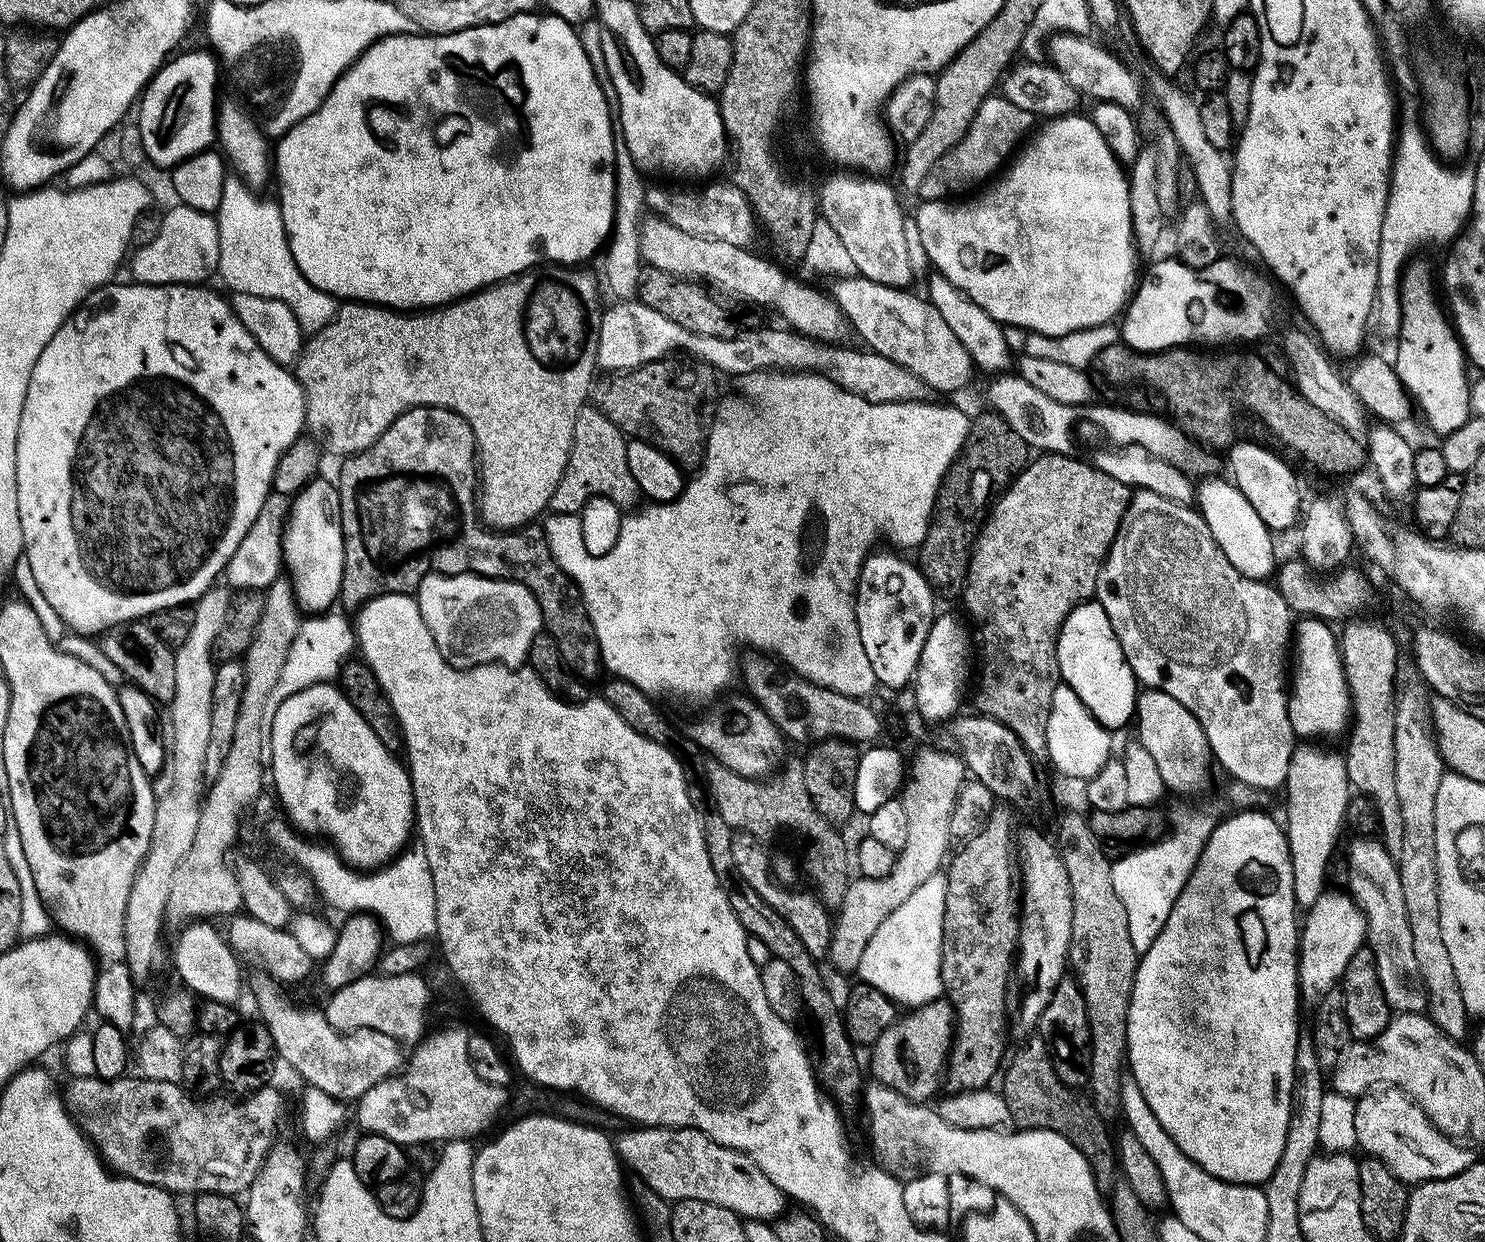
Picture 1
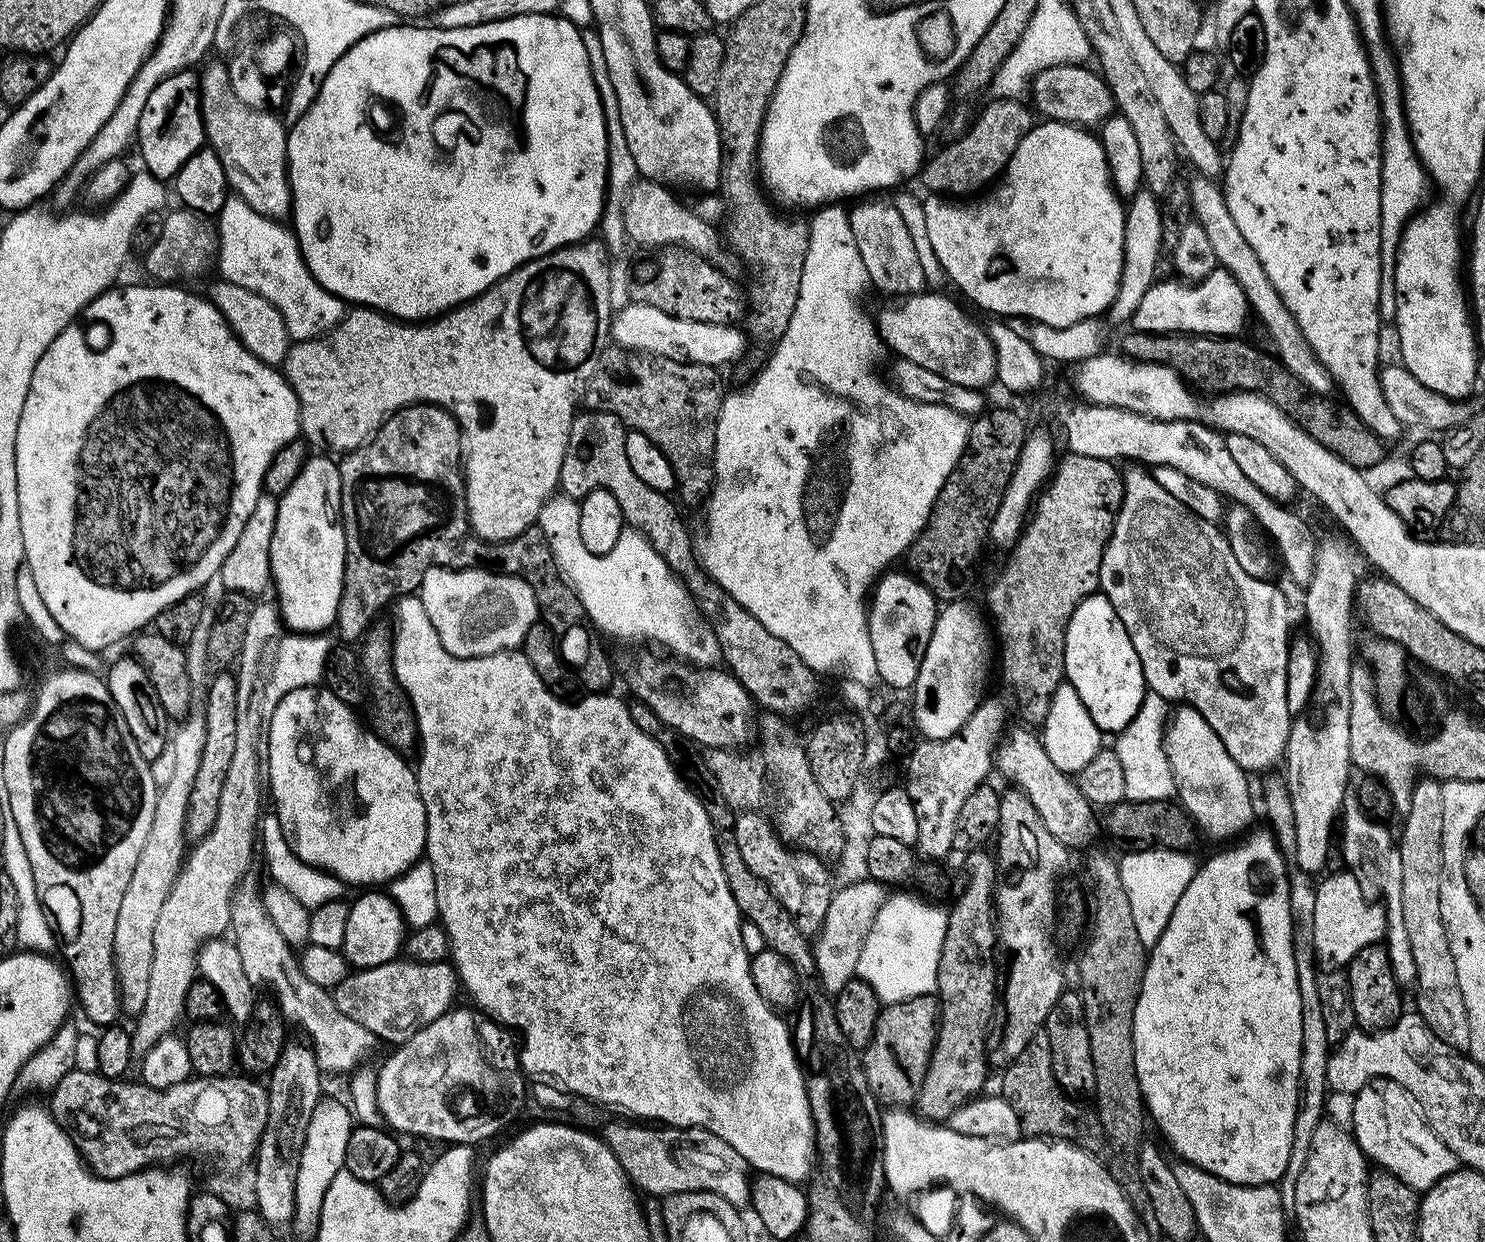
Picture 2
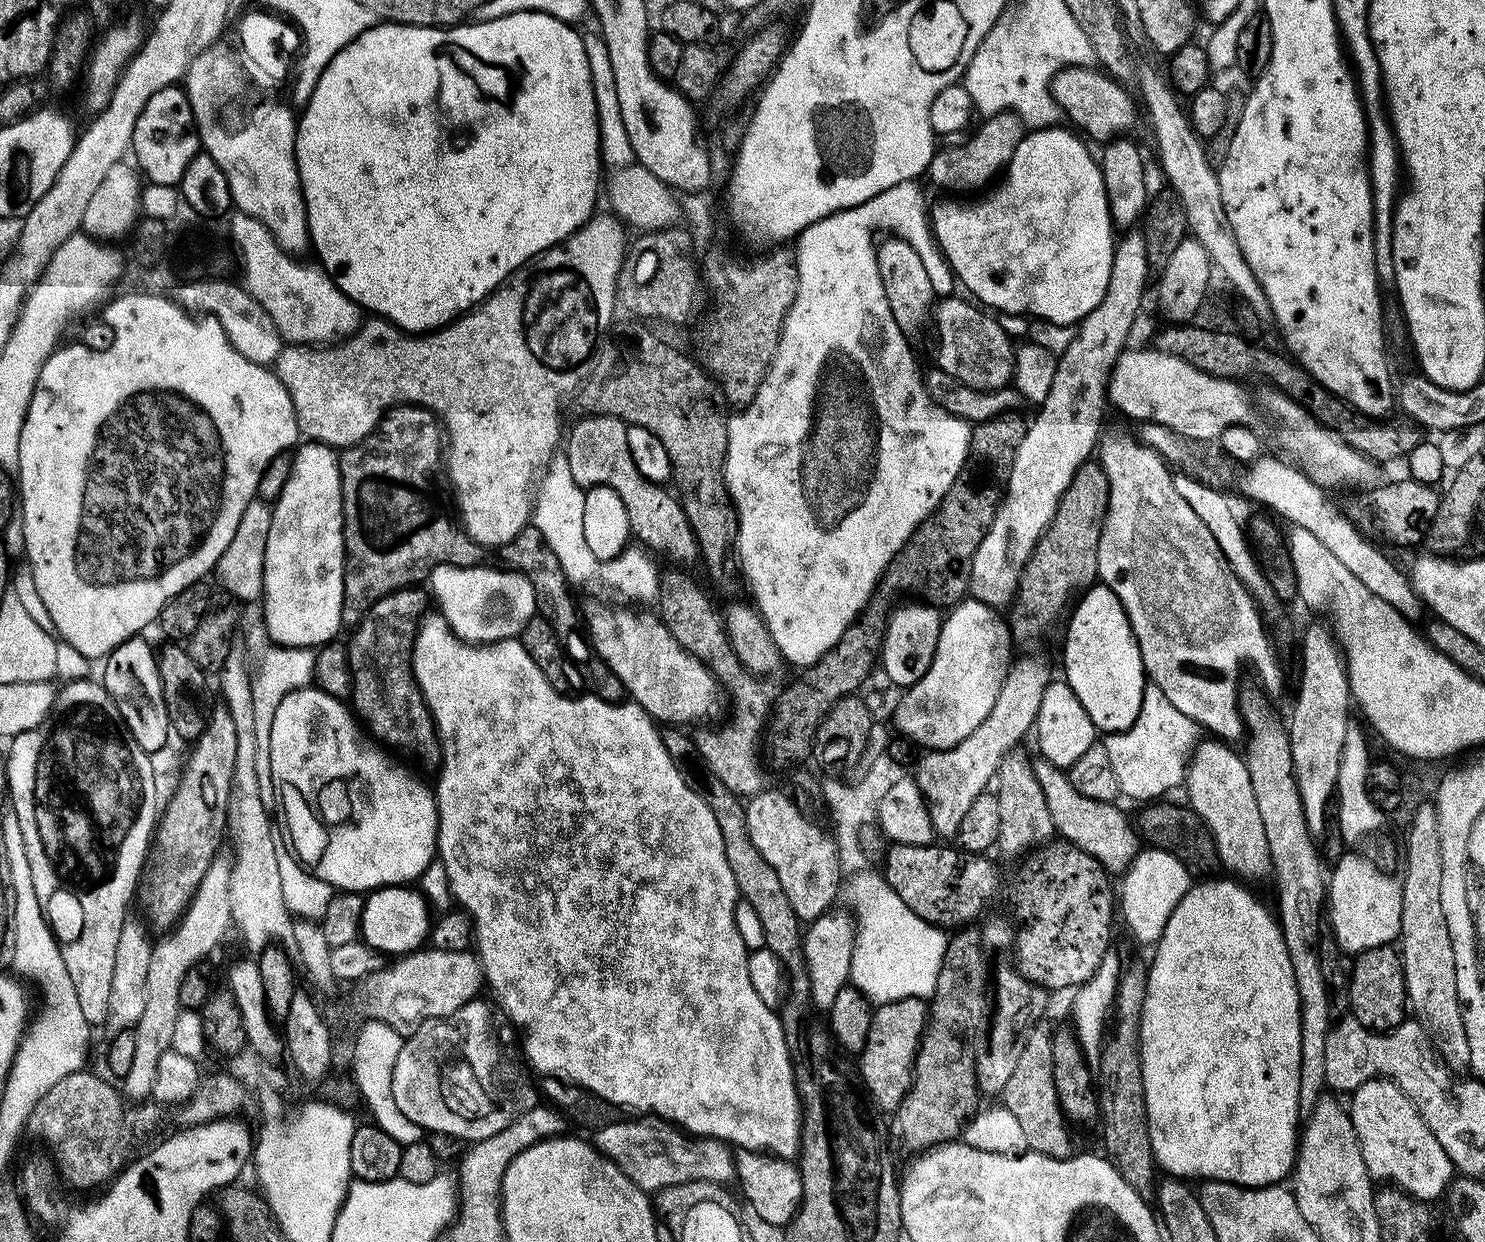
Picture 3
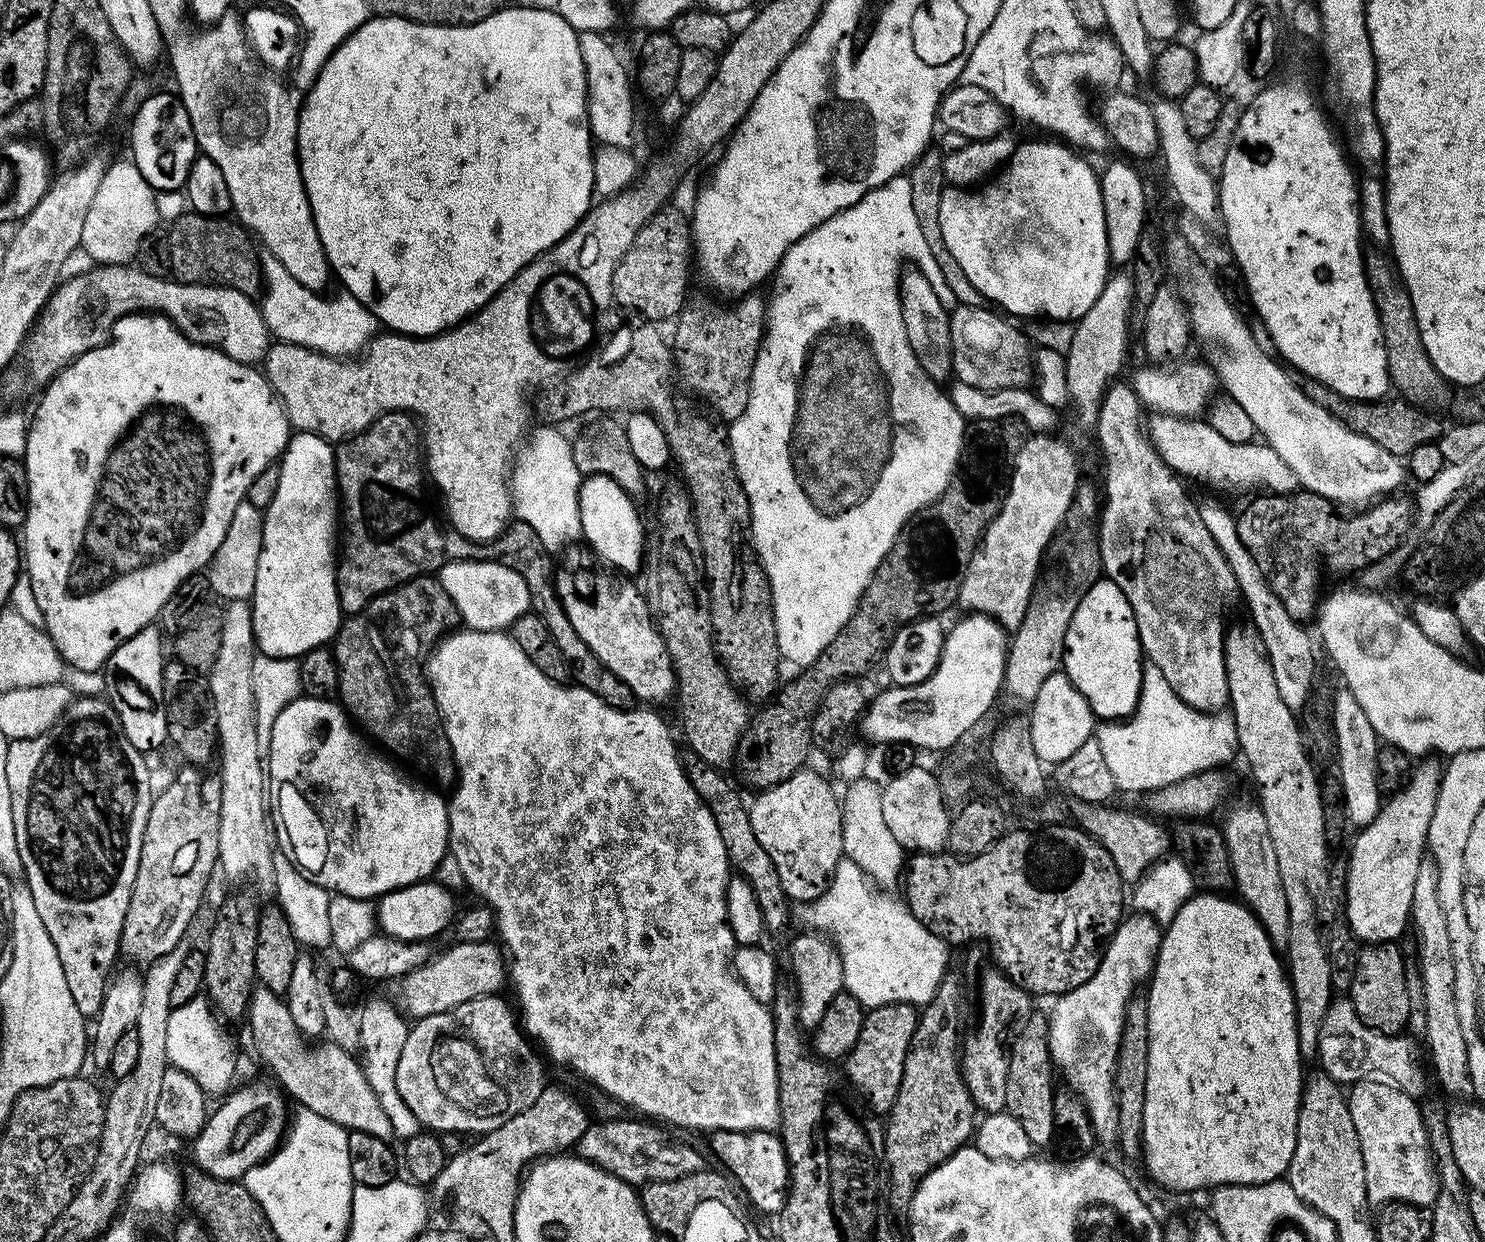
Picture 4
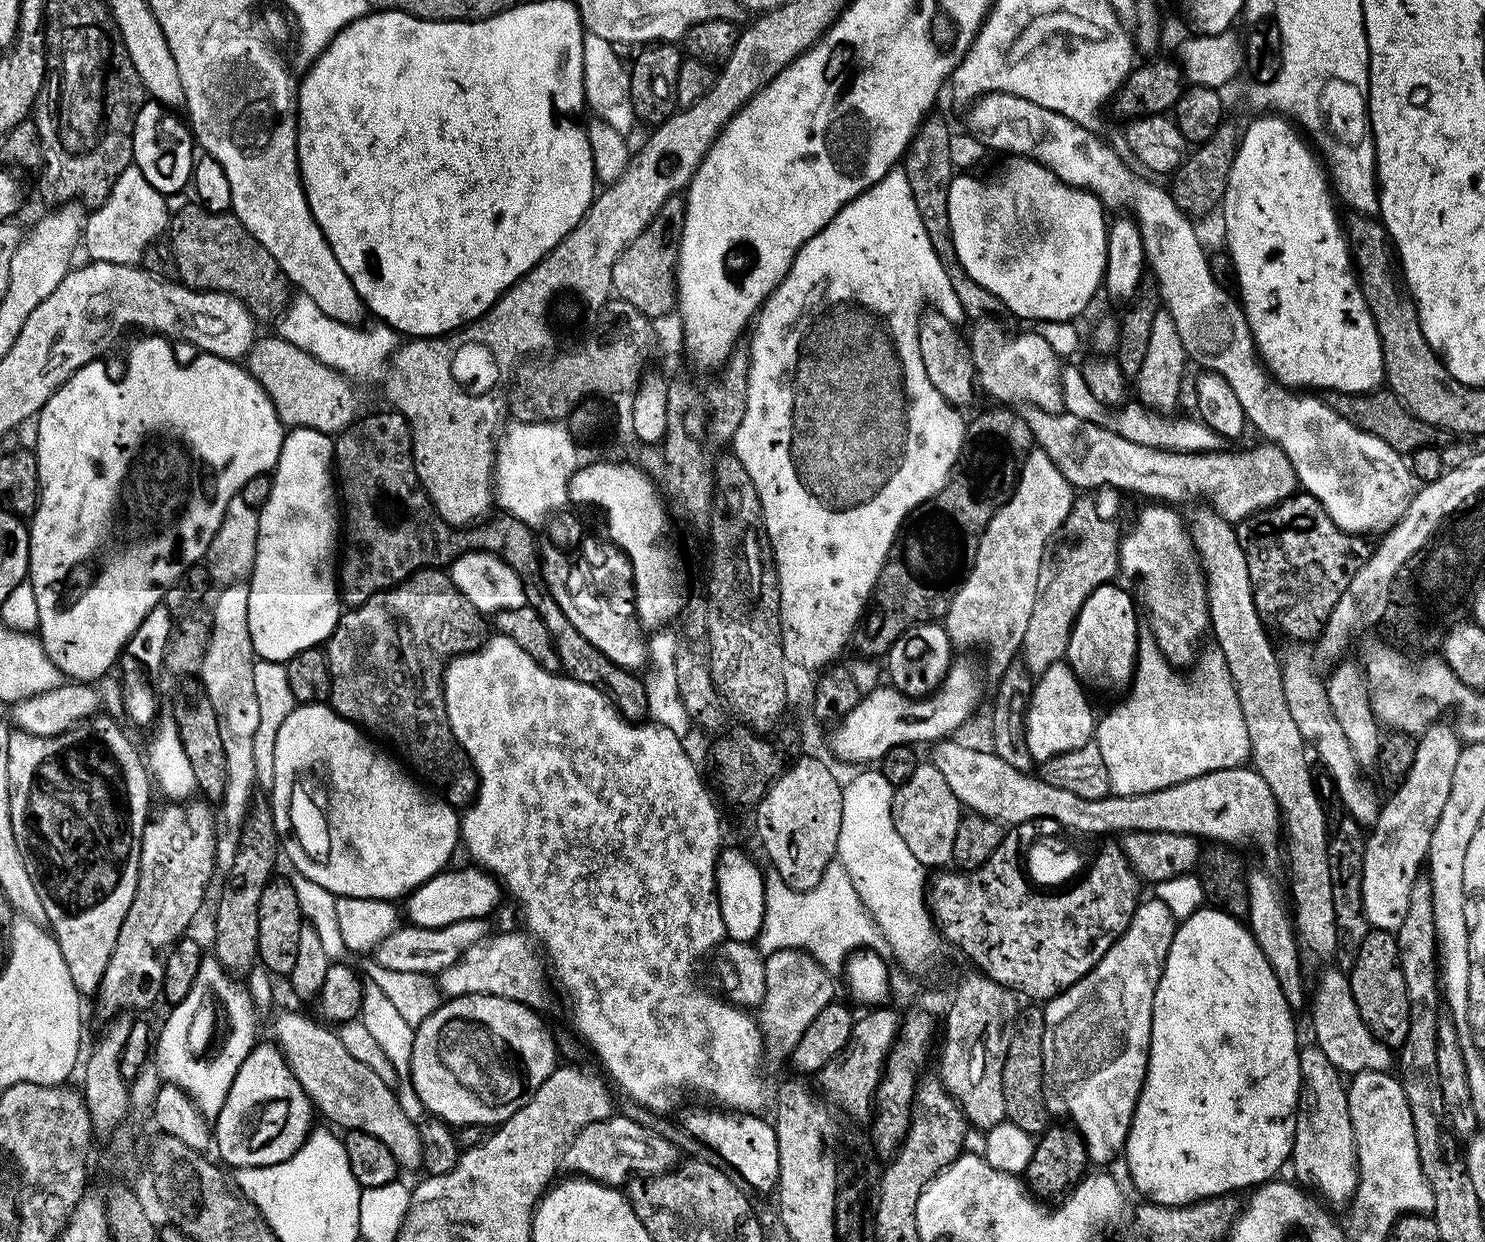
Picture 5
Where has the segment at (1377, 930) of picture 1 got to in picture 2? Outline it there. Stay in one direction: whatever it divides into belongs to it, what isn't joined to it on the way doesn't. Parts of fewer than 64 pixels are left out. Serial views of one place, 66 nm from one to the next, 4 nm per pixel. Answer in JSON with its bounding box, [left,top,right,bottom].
[1340,792,1416,986]

